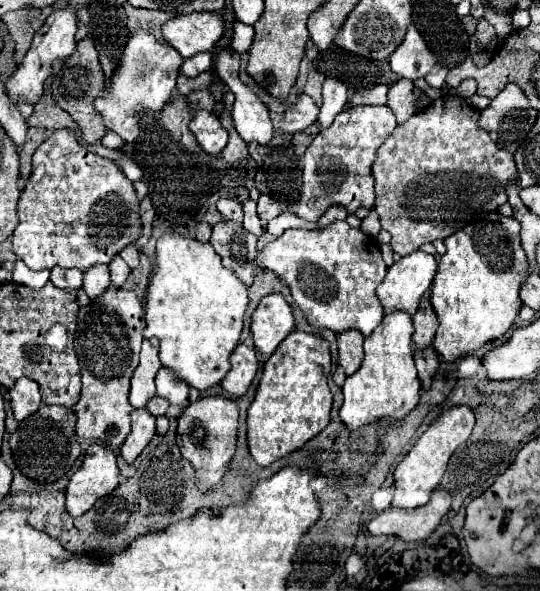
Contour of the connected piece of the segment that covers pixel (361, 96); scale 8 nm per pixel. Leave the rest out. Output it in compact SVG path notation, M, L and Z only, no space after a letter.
M378 85L366 91L358 91L354 93L354 97L350 99L350 105L386 105L386 93L388 93L388 85Z

